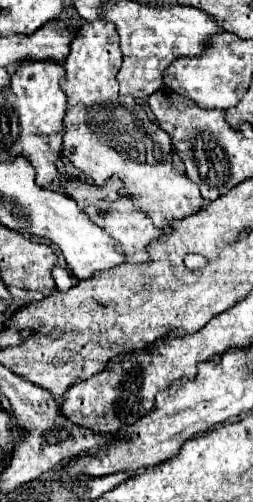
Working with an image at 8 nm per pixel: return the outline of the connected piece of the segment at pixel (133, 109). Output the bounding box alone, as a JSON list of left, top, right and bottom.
[60,20,202,230]

